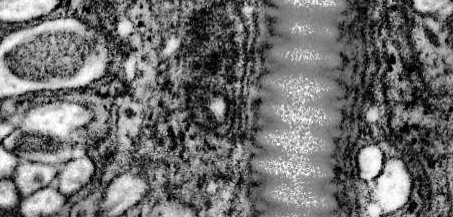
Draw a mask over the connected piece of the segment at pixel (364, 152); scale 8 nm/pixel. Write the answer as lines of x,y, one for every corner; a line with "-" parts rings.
365,145
357,153
357,165
359,165
359,179
371,181
381,173
383,167
383,151
379,145

